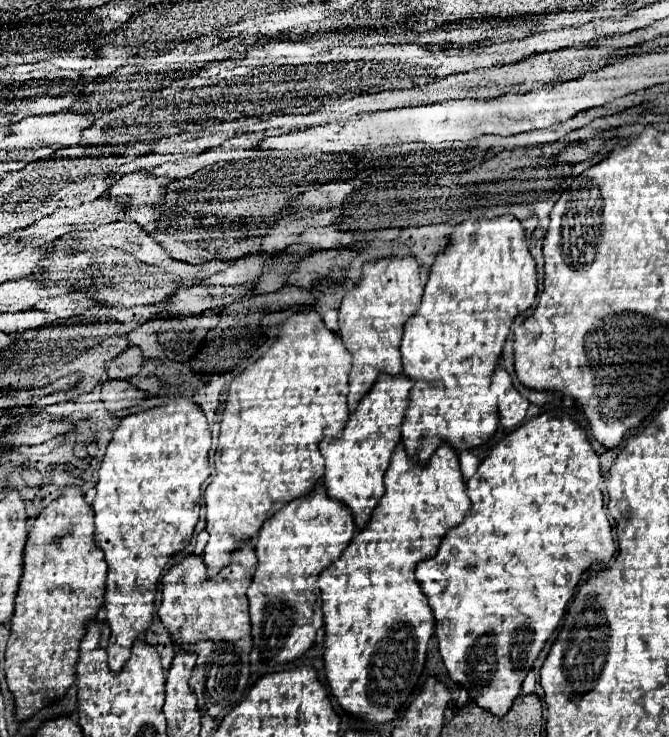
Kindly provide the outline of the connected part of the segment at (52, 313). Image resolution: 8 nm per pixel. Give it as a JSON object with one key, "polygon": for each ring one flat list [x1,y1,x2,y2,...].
{"polygon":[[71,294,58,296,55,298,43,299,35,309,46,311,52,321,62,318,67,319,74,316,83,315,85,310,93,307,95,301,87,299,87,297,73,297]]}

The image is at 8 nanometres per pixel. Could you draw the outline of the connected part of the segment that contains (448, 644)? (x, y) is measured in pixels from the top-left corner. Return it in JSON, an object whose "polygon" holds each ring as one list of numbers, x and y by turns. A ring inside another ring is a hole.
{"polygon":[[555,413,539,415,517,429,513,429,509,435,505,435,489,453,489,457,479,465,477,473,467,481,467,495,471,499,471,509,465,515,465,521,451,529,449,535,441,541,439,555,435,555,431,561,423,561,417,565,415,579,421,585,423,595,429,601,429,607,435,615,435,635,439,639,439,655,443,659,443,665,447,669,447,675,453,683,467,689,469,701,479,705,481,709,493,713,495,717,503,717,513,701,521,693,521,685,525,681,527,671,535,665,543,645,551,639,555,629,561,625,563,615,567,613,567,605,575,593,575,589,581,583,581,575,585,571,603,571,609,567,611,557,615,555,615,541,611,533,611,523,607,517,607,509,603,503,603,491,601,491,601,471,599,471,599,457,595,455,591,443,587,441,585,431,571,421,571,417,563,415,561,419,555,417]]}

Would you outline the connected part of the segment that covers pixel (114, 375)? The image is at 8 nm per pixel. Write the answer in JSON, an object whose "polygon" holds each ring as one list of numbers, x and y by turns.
{"polygon":[[133,345,107,365,107,375,109,375,109,379,131,379,141,373,143,361,145,359,143,359,141,349]]}

